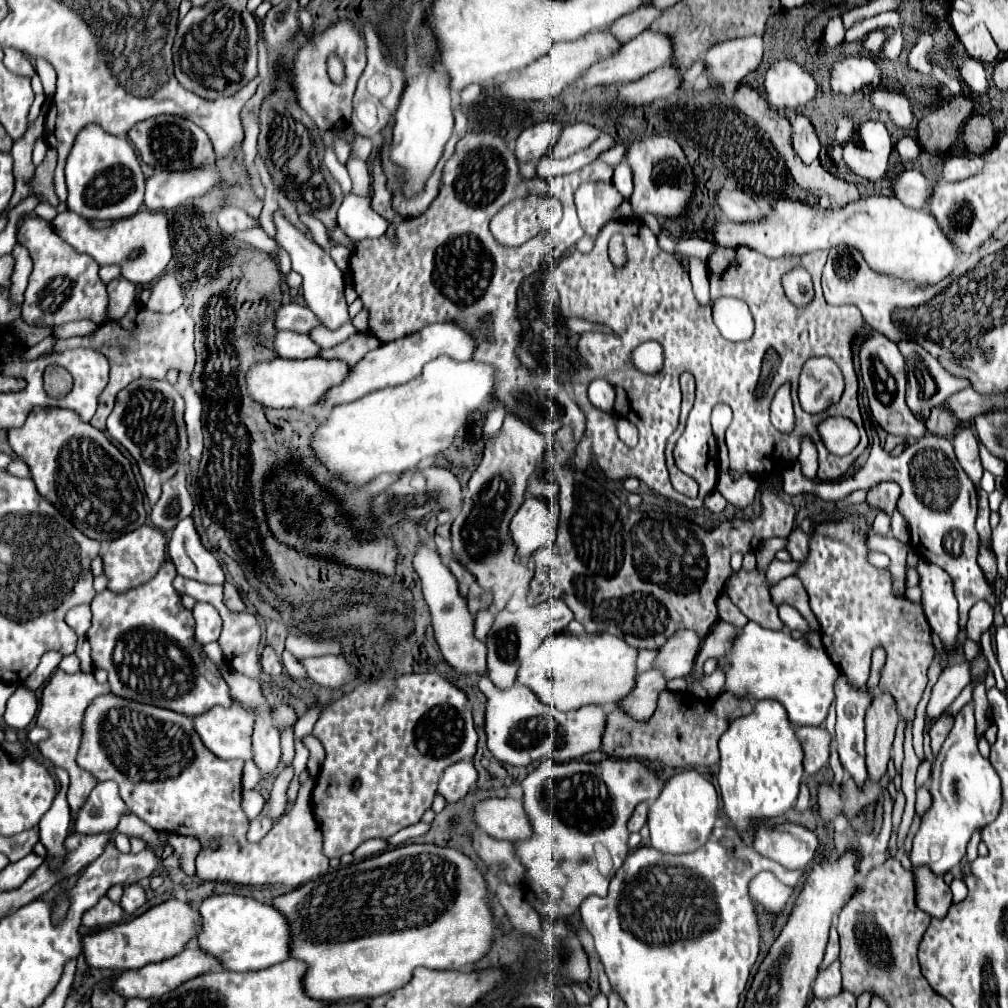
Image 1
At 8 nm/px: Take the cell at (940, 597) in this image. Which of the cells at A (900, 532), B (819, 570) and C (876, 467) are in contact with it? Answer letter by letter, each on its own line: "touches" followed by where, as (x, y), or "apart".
A: apart
B: touches (926, 616)
C: touches (951, 588)

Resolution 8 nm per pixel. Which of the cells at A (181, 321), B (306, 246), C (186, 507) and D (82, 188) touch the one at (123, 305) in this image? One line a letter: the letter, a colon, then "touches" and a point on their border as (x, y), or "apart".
A: touches (122, 317)
B: apart
C: apart
D: apart

